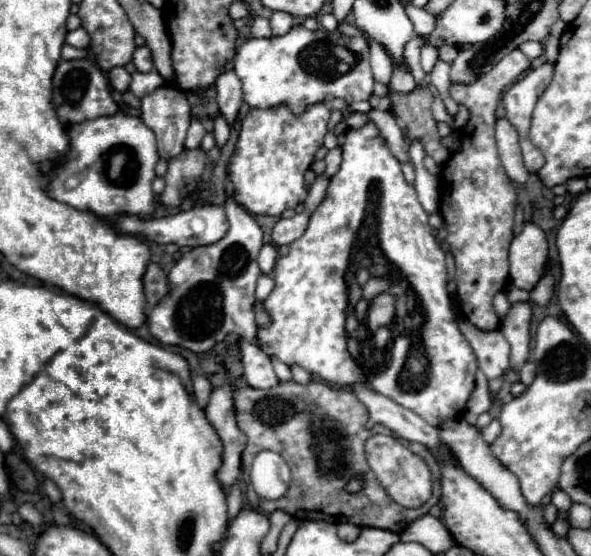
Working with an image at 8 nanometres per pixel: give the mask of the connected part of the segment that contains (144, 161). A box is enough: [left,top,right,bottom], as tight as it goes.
[47,114,159,218]

